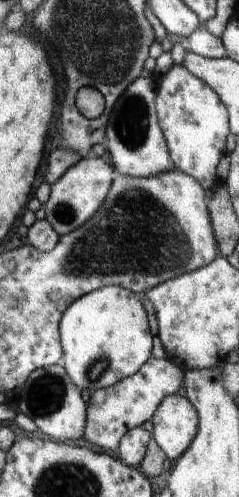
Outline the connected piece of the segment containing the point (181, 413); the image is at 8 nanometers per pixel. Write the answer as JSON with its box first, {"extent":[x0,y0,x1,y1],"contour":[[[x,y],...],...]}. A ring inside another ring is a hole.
{"extent":[151,392,199,460],"contour":[[[178,392],[167,396],[157,408],[151,436],[169,460],[181,458],[197,436],[199,415],[186,396]]]}

